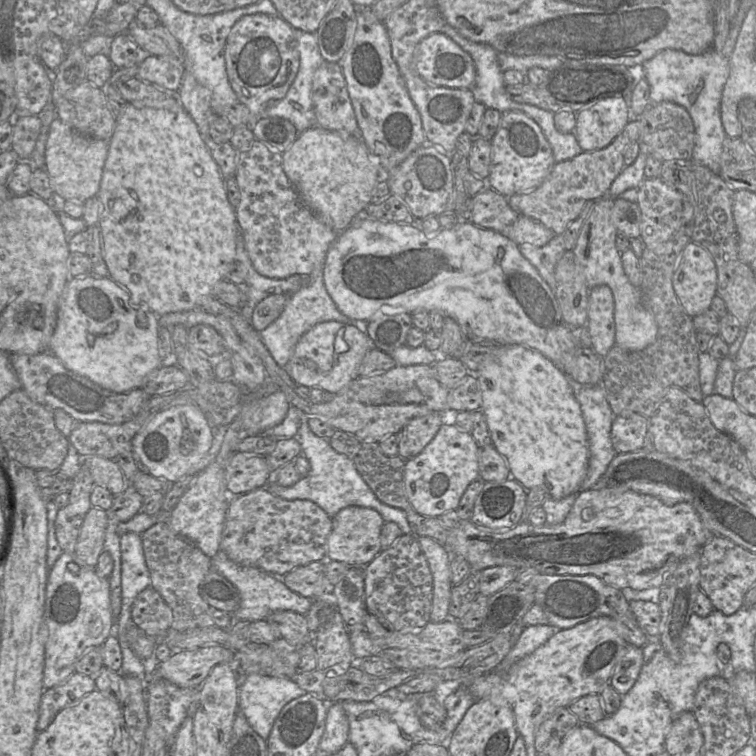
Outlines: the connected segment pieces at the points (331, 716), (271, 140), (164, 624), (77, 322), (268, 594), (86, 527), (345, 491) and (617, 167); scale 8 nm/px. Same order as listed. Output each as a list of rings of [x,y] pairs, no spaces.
[[[341,702],[327,706],[325,729],[318,745],[318,752],[334,754],[349,742],[349,721]]]
[[[260,117],[252,127],[252,132],[255,139],[282,154],[299,135],[289,120],[279,117]]]
[[[151,586],[140,592],[131,610],[131,618],[144,634],[161,638],[171,629],[173,614],[161,595]]]
[[[93,274],[70,278],[58,300],[57,322],[49,343],[49,352],[68,370],[103,389],[125,393],[141,388],[144,379],[162,365],[158,353],[158,318],[146,305],[131,298],[110,277],[97,277]]]
[[[223,550],[211,558],[211,567],[229,580],[240,595],[240,604],[233,614],[235,620],[249,622],[265,620],[270,614],[277,611],[292,611],[306,615],[314,599],[306,598],[289,590],[283,583],[282,577],[266,573],[256,567],[244,566],[230,560]]]
[[[91,507],[84,517],[76,543],[75,554],[90,568],[95,569],[99,555],[104,551],[104,539],[107,524],[107,512],[100,508]]]
[[[293,393],[290,405],[298,409],[299,428],[297,439],[301,445],[301,455],[305,456],[310,463],[310,470],[306,476],[301,477],[294,485],[289,487],[280,486],[274,482],[268,482],[266,488],[274,495],[287,500],[310,500],[320,506],[331,518],[341,509],[348,506],[361,506],[375,509],[383,518],[384,522],[395,522],[402,534],[412,534],[406,514],[397,507],[392,507],[381,502],[364,479],[357,471],[353,460],[337,452],[329,443],[329,439],[316,436],[308,425],[309,400],[305,400]]]
[[[638,119],[630,120],[607,147],[582,151],[570,160],[556,163],[539,187],[508,197],[508,204],[519,215],[540,222],[555,235],[563,235],[570,223],[579,216],[587,201],[607,196],[611,184],[625,167],[626,147],[632,142],[639,142],[640,132],[641,122]]]

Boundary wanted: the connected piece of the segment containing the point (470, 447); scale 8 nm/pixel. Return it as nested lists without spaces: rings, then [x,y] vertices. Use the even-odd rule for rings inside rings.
[[[446,421],[435,437],[415,457],[405,461],[404,488],[414,510],[426,517],[440,517],[456,510],[468,485],[479,475],[479,446],[471,433]]]

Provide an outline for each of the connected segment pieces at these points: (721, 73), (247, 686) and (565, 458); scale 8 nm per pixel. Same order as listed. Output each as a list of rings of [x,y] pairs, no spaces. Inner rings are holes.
[[[712,48],[697,55],[664,49],[644,62],[639,69],[649,83],[650,104],[668,101],[684,107],[689,113],[695,128],[692,162],[720,174],[720,158],[726,138],[721,121],[721,99],[729,76],[729,58]]]
[[[251,674],[239,686],[239,711],[253,730],[267,740],[282,708],[305,693],[291,679]]]
[[[499,345],[499,348],[495,349],[485,359],[484,367],[476,373],[482,395],[481,411],[485,415],[492,444],[505,459],[510,471],[510,477],[512,476],[512,479],[518,481],[526,489],[541,487],[548,493],[549,497],[556,500],[581,491],[580,486],[588,468],[587,435],[580,404],[574,395],[570,379],[540,352],[523,345]]]

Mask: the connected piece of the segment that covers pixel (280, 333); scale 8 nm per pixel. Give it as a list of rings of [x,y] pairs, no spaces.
[[[321,266],[316,267],[309,276],[309,283],[288,297],[281,315],[259,332],[261,341],[280,367],[287,367],[300,337],[321,322],[338,321],[354,325],[362,331],[368,324],[368,321],[352,320],[339,311],[325,288]]]

